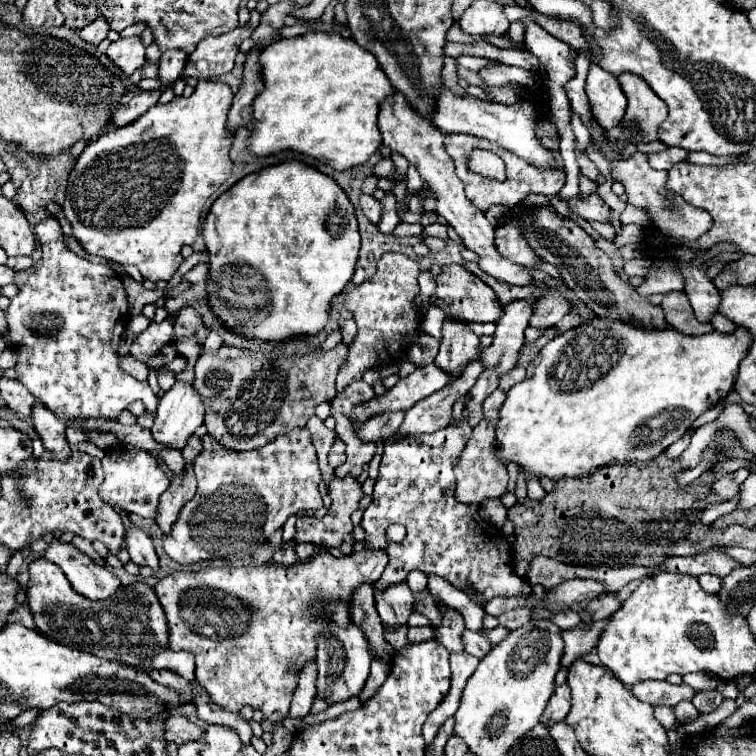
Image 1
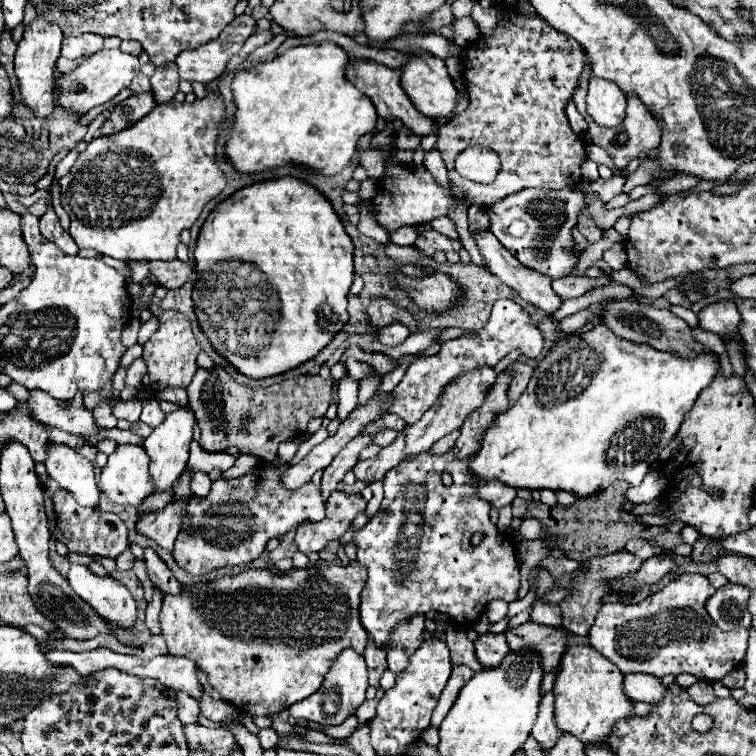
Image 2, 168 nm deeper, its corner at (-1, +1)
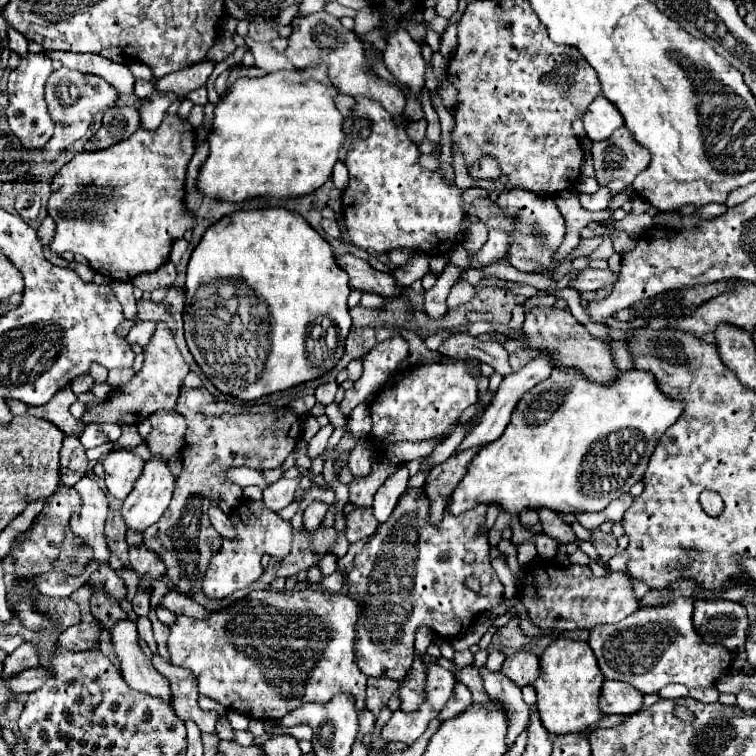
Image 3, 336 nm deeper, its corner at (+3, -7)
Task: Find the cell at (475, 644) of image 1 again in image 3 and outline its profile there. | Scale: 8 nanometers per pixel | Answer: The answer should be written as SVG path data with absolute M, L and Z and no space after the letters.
M486 668L480 670L484 676L484 686L492 702L500 704L508 716L508 750L514 746L516 736L526 730L528 720L530 720L530 706L522 700L520 688L512 684L506 676L500 672L492 674Z

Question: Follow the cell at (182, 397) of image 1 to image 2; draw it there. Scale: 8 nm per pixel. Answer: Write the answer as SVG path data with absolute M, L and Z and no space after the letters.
M178 406L178 410L166 414L162 424L156 426L152 430L152 434L144 440L144 448L150 456L150 476L154 480L156 490L168 490L180 478L180 474L186 470L188 452L190 452L190 444L192 444L192 436L194 436L194 426L196 426L196 418L194 418L192 408Z

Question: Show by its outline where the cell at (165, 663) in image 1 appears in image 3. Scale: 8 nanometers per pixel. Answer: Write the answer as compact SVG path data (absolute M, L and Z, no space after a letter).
M44 668L24 670L24 672L20 672L20 674L16 674L16 676L12 678L10 692L12 692L12 696L30 694L30 692L38 690L48 678L50 678L50 676L48 676L48 670L44 670Z

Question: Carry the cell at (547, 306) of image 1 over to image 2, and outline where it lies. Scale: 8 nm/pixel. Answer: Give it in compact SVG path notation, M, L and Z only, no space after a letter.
M498 300L492 308L492 316L488 324L478 332L468 332L466 336L458 340L448 340L442 344L442 350L434 356L426 356L416 360L408 372L404 374L402 382L394 388L394 394L398 396L398 402L390 406L390 412L398 414L406 420L406 424L416 424L416 420L422 418L422 414L436 402L442 386L464 374L466 370L474 370L480 364L496 366L512 348L520 348L522 356L526 358L540 358L544 352L544 338L534 324L532 316L514 300Z

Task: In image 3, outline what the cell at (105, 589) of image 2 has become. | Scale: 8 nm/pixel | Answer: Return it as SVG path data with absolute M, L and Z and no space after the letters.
M120 620L112 630L112 644L120 660L120 670L126 684L148 696L156 696L160 700L170 702L170 684L168 680L156 672L152 662L142 654L138 646L136 624L130 620Z

